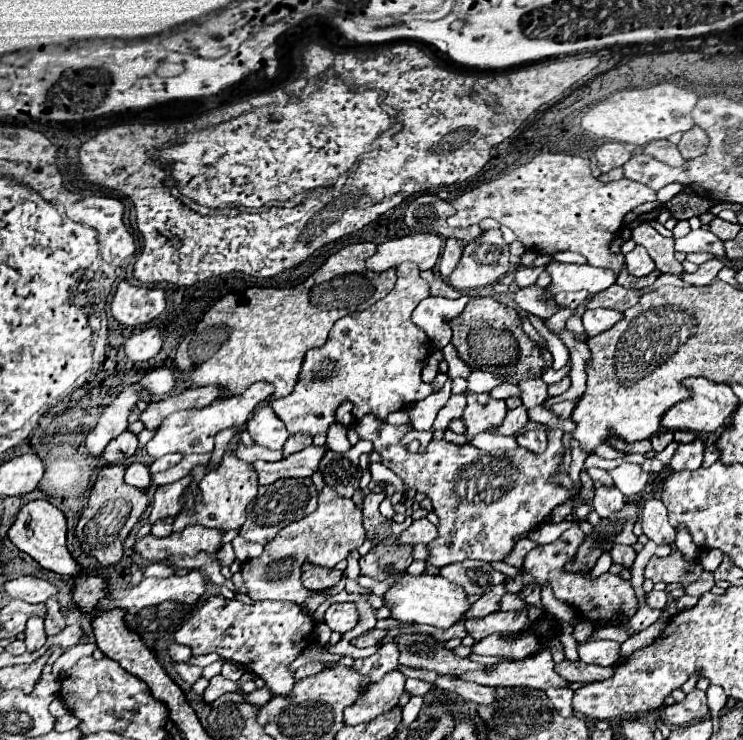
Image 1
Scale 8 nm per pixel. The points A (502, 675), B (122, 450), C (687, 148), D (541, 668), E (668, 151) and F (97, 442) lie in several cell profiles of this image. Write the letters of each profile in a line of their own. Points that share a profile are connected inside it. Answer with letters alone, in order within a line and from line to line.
A D
B
C
E
F

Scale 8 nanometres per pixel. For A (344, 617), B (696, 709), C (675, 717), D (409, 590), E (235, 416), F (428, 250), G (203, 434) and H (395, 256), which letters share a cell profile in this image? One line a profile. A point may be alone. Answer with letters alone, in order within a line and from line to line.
A
B C
D
E G
F H

